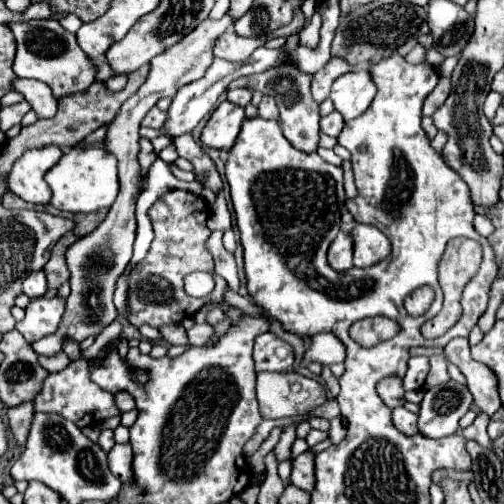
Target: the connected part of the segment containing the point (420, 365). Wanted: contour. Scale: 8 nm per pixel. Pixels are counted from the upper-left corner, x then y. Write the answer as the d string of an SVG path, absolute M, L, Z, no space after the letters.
M426 356L410 358L408 370L406 370L406 376L404 376L404 388L406 390L420 390L424 386L428 370L430 370L430 364L428 364Z

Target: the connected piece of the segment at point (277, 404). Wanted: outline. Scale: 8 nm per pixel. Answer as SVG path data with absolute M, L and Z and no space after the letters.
M292 370L288 372L258 372L256 374L256 396L260 402L260 414L262 418L286 418L294 414L306 414L312 408L326 402L324 386L318 384L312 378L306 378L302 374L296 374Z

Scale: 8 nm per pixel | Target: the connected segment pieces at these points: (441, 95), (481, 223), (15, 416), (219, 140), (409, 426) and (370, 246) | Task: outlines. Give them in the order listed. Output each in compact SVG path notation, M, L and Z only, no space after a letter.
M440 78L438 80L438 84L436 84L436 88L426 96L426 100L424 100L424 106L422 106L422 116L432 116L432 112L440 106L440 104L444 104L444 100L448 98L448 92L450 92L450 78Z
M476 216L474 218L474 228L482 234L482 236L490 236L494 232L494 224L486 218L486 216Z
M24 402L20 406L8 408L8 422L18 446L26 444L26 436L34 418L34 402Z
M224 100L214 110L212 118L206 122L206 126L202 130L202 144L212 146L212 148L230 150L232 144L236 142L242 120L244 120L244 108Z
M398 406L398 408L394 408L392 412L394 412L394 414L392 414L392 422L396 424L396 428L398 428L400 432L404 432L406 436L418 434L418 426L416 426L418 416L416 416L416 414L408 412L404 406Z
M354 224L350 228L350 236L354 240L354 266L358 268L372 266L384 260L384 256L388 256L390 240L378 228Z

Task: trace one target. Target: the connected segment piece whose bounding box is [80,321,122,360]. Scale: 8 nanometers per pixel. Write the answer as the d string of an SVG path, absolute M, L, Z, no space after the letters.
M117 321L103 328L102 332L96 337L95 342L88 348L88 350L80 350L80 356L84 360L94 358L99 354L101 349L113 338L119 337L122 331L122 326Z

